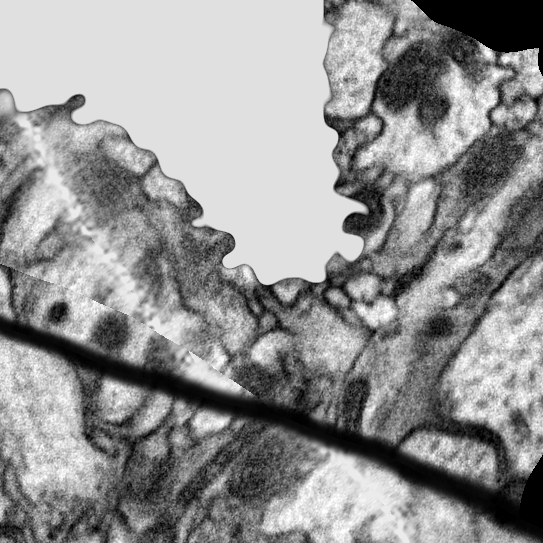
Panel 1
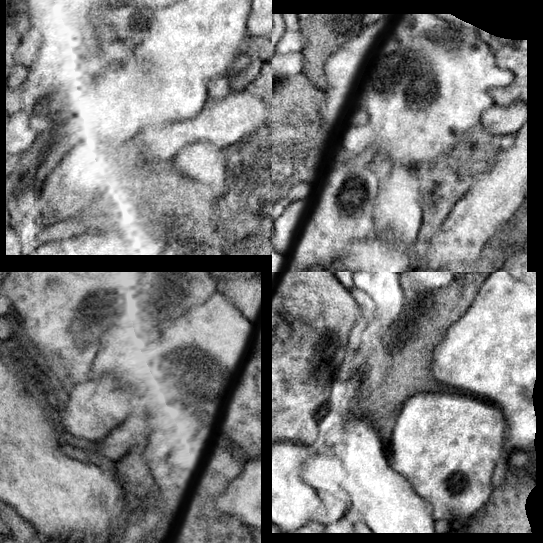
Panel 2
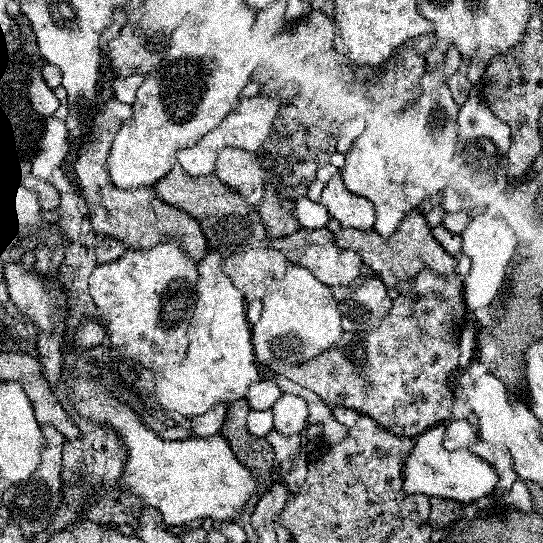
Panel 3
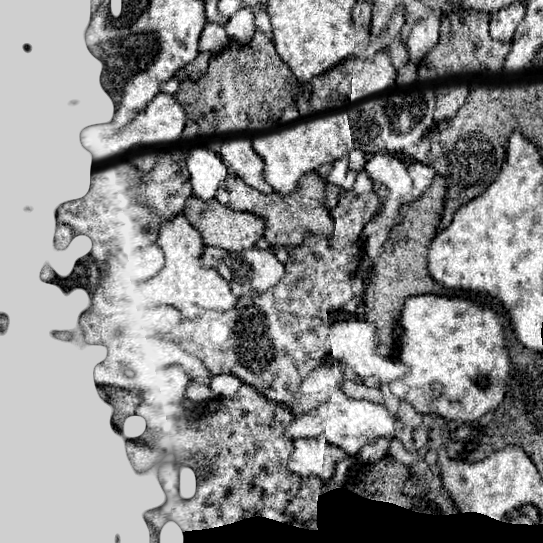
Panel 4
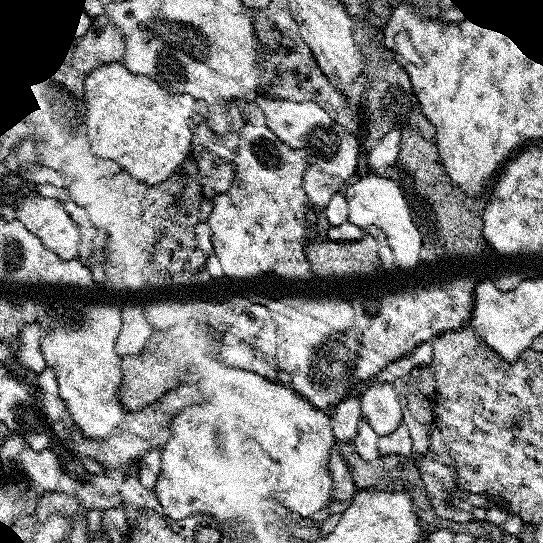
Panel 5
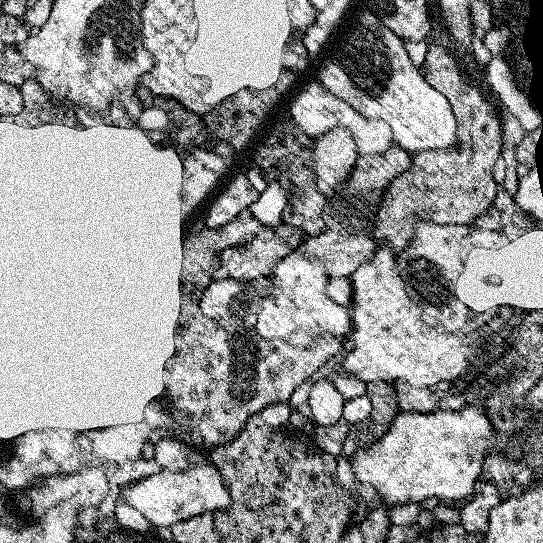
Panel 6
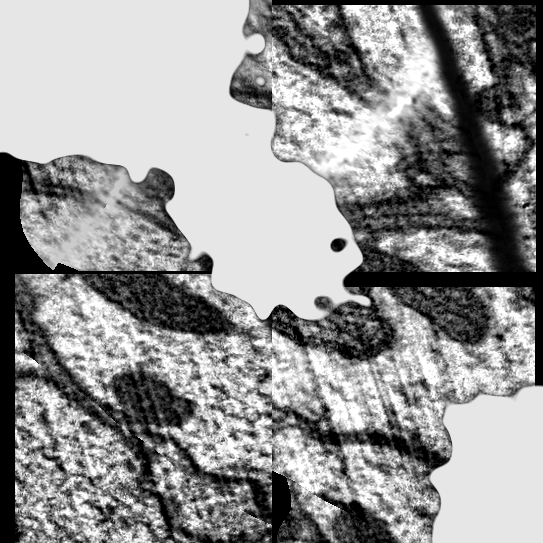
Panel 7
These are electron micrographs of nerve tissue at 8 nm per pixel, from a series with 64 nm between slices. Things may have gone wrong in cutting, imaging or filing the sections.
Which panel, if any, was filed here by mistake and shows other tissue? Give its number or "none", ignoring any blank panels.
7

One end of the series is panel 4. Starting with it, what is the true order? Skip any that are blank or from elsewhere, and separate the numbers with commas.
4, 6, 3, 5, 2, 1

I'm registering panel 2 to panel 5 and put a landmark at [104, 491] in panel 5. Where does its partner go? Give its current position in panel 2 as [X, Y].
[20, 201]

